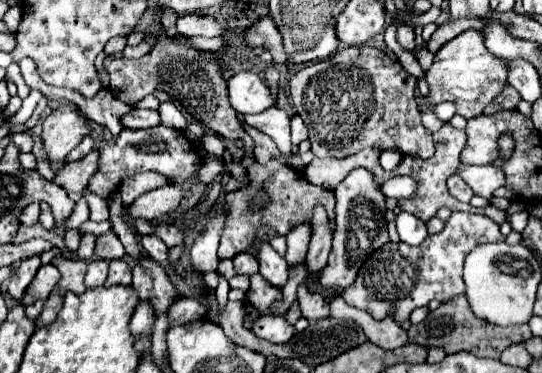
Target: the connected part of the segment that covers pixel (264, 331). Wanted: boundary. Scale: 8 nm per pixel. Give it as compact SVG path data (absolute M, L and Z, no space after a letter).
M257 316L251 324L251 332L273 344L285 344L293 336L295 328L283 316Z

